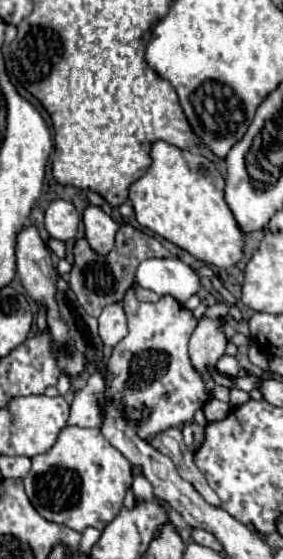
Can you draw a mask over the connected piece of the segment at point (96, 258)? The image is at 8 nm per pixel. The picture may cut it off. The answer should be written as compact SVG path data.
M122 224L118 234L116 234L116 244L106 256L94 252L90 248L90 244L86 242L86 238L80 238L74 242L72 256L74 256L74 262L72 262L68 284L74 290L80 306L90 316L98 318L104 306L114 304L114 302L122 302L124 294L134 286L134 272L142 260L146 260L146 258L170 258L172 254L154 236L134 228L130 224Z

